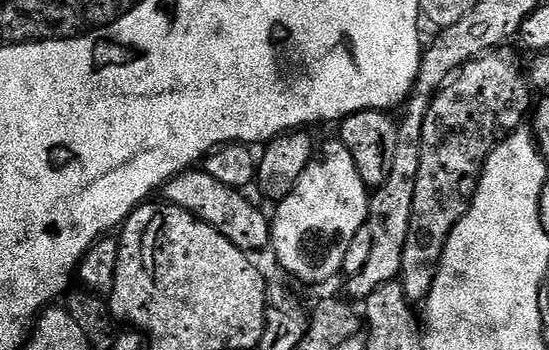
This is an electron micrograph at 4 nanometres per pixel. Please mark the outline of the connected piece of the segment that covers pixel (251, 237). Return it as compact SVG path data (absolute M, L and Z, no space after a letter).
M188 170L180 176L175 176L171 181L163 185L161 196L166 203L173 206L181 206L181 210L189 210L201 222L213 226L233 246L237 246L243 252L256 254L271 242L271 220L259 208L254 208L246 200L244 193L238 188L221 186L221 182L209 178L209 174L202 170Z

